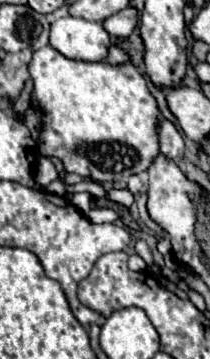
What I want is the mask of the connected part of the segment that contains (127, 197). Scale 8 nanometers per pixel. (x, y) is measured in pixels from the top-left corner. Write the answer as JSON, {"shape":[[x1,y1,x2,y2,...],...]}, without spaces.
{"shape":[[112,188,108,191,108,199,129,208,134,202,134,195,127,189,117,190]]}

